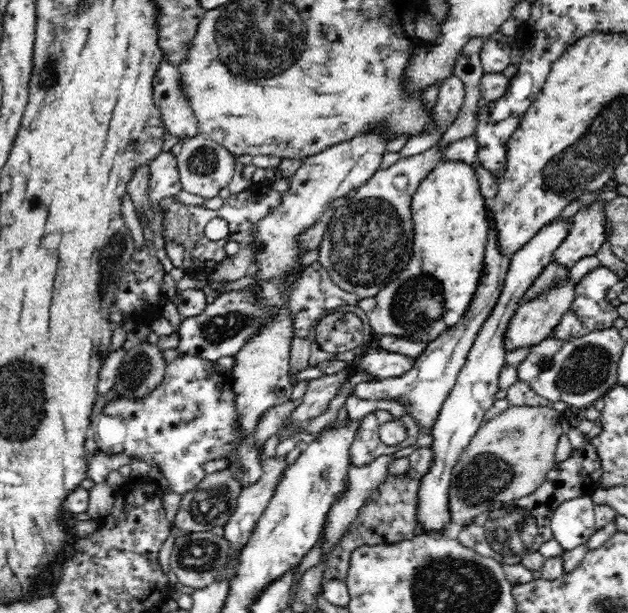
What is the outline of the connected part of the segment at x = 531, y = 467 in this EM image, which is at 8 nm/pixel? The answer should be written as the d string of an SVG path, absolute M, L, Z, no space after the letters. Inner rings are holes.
M509 405L502 413L489 421L483 422L478 432L472 436L464 452L458 458L457 469L451 477L448 492L450 520L466 526L479 514L490 513L515 500L528 496L545 481L548 472L557 468L555 459L556 446L562 436L562 426L558 423L558 411L553 406L512 406Z

